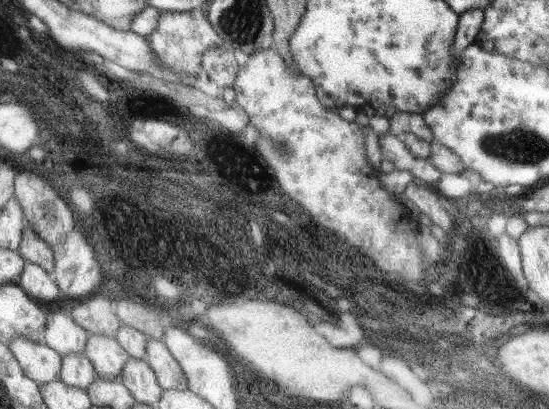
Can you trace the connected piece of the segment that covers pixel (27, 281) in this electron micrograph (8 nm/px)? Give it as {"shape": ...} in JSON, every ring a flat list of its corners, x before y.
{"shape":[[26,262,18,284,31,298,35,300,61,300,64,294,59,290,53,276,37,264]]}

